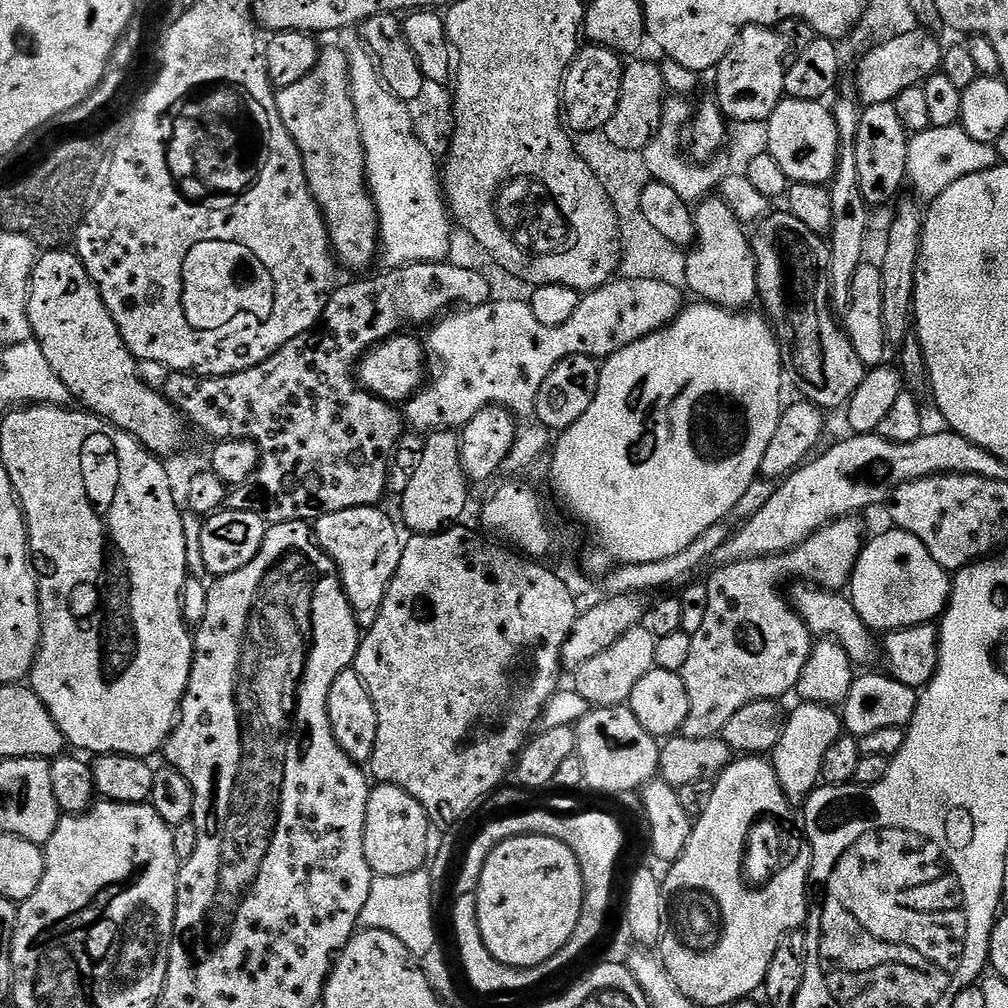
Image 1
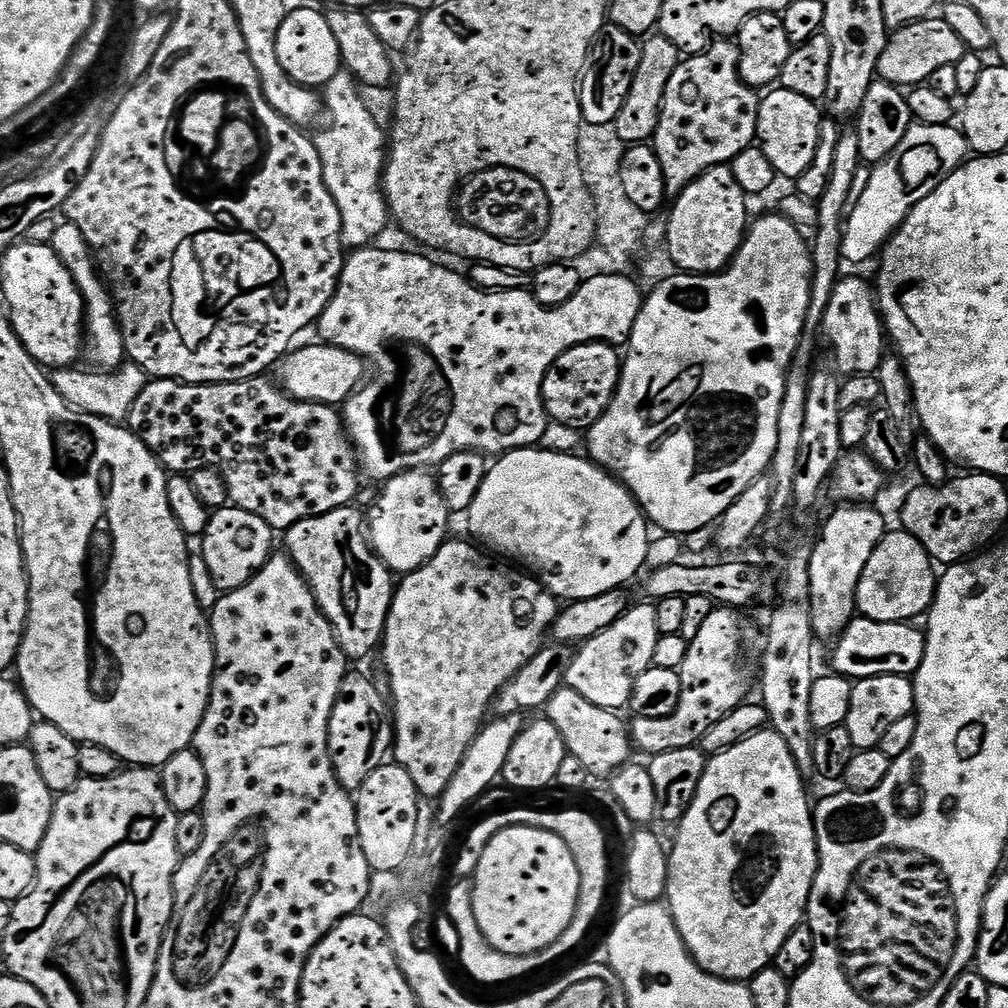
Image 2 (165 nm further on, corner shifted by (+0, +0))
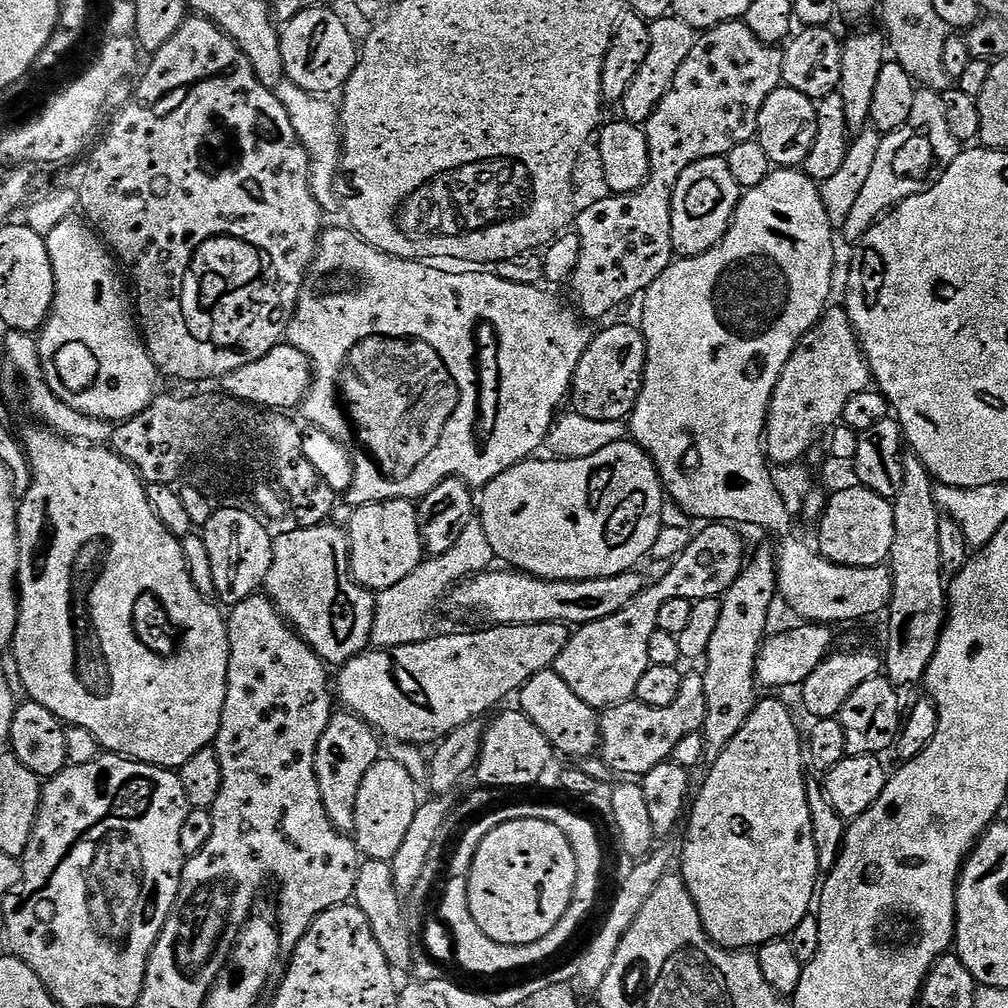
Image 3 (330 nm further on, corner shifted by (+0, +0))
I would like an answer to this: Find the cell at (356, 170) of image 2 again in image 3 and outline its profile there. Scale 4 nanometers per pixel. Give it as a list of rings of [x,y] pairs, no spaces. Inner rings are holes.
[[[285,82],[274,89],[278,102],[282,102],[282,106],[286,110],[286,114],[290,114],[290,122],[296,131],[296,137],[302,142],[302,146],[308,151],[310,158],[310,182],[312,183],[312,193],[314,198],[318,198],[322,202],[327,201],[334,192],[336,182],[336,174],[340,170],[340,158],[342,155],[342,129],[340,126],[340,113],[335,103],[331,104],[331,99],[325,98],[320,94],[313,94],[302,90],[297,84]]]

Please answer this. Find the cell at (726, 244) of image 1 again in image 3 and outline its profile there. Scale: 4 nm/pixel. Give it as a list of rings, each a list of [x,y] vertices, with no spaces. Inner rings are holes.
[[[725,157],[702,158],[686,166],[686,170],[682,170],[682,178],[678,178],[672,191],[670,238],[673,253],[680,258],[697,256],[718,246],[718,242],[722,242],[728,233],[741,195],[742,189],[738,182],[734,182],[734,174],[730,174]]]

